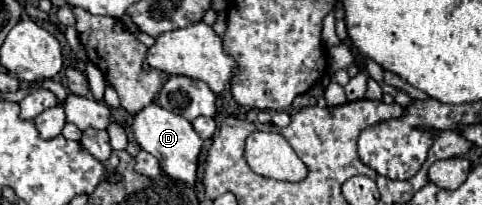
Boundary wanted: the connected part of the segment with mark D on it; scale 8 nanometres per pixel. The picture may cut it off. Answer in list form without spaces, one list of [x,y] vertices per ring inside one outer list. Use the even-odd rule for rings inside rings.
[[[151,102],[149,106],[145,106],[141,112],[137,112],[133,116],[131,128],[133,128],[133,136],[135,136],[137,144],[145,152],[153,154],[161,162],[161,168],[163,168],[163,172],[167,176],[177,178],[181,182],[187,182],[191,186],[195,184],[195,178],[197,178],[197,158],[199,158],[203,140],[197,136],[197,132],[193,130],[191,122],[187,122],[179,114],[173,114],[173,112],[165,110],[157,102]]]

